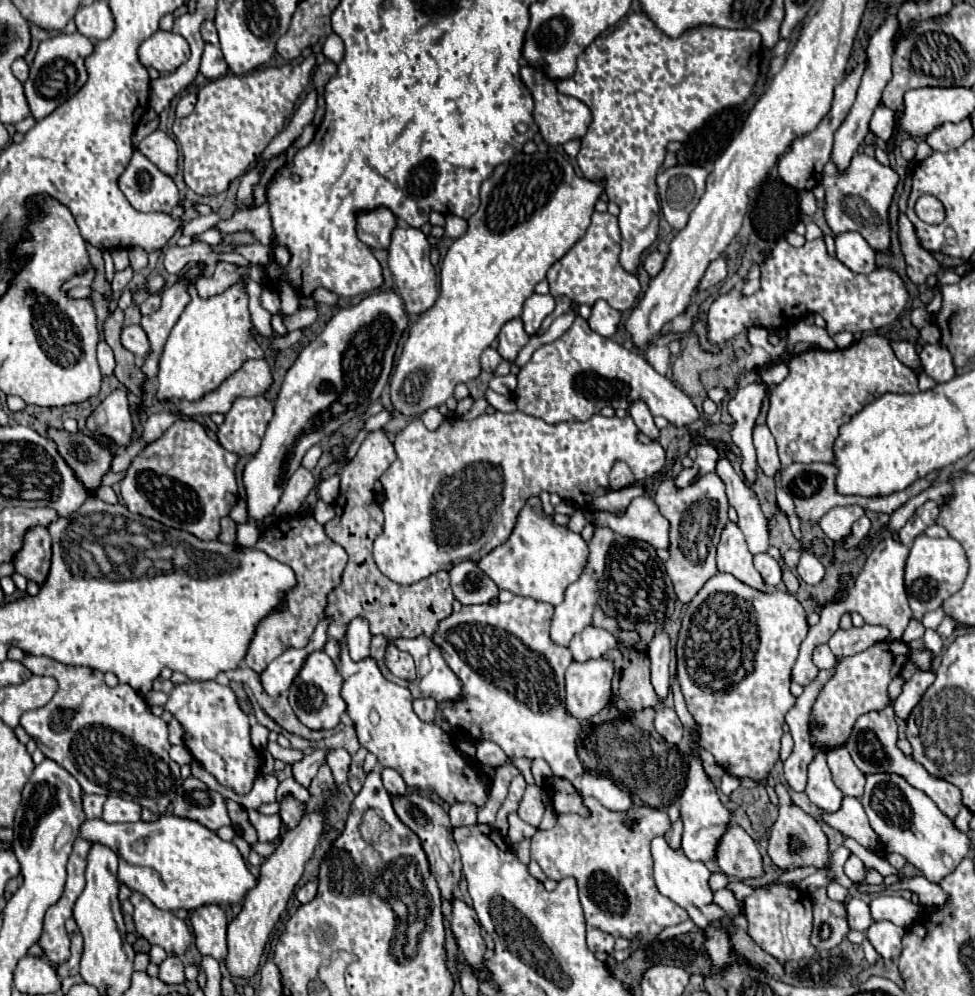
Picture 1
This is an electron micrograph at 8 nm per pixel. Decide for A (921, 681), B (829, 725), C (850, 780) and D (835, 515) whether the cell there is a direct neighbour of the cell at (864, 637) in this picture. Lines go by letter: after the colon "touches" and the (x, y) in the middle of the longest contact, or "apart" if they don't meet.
A: apart
B: touches (861, 651)
C: apart
D: apart

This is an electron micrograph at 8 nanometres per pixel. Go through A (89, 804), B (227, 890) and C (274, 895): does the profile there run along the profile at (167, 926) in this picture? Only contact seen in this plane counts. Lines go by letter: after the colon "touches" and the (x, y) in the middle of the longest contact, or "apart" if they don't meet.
A: apart
B: touches (153, 902)
C: apart

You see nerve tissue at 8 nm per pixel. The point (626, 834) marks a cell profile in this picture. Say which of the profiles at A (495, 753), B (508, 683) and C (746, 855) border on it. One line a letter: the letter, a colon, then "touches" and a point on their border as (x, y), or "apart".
A: apart
B: touches (606, 806)
C: apart

